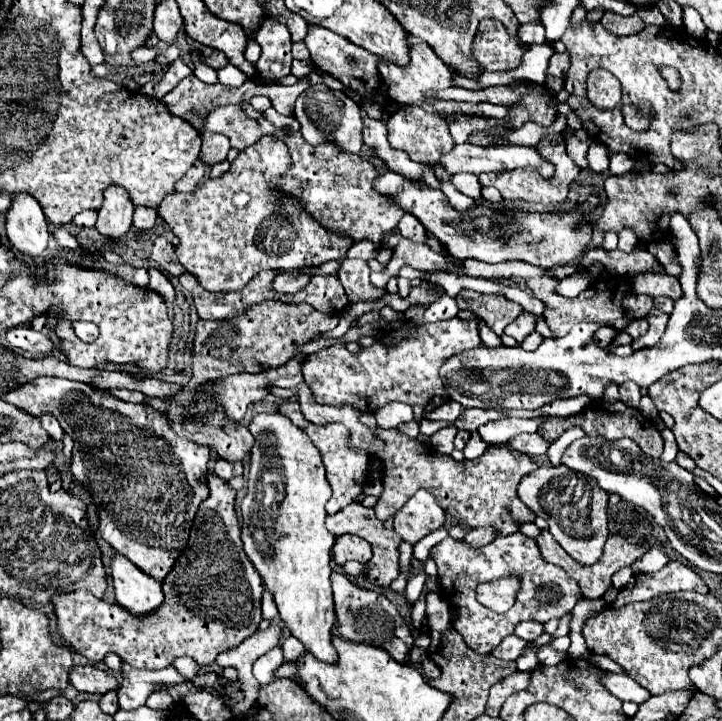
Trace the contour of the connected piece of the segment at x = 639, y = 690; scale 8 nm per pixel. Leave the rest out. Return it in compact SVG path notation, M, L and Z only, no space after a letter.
M605 673L605 677L601 677L601 685L603 683L609 689L609 693L613 693L621 701L633 701L639 705L651 697L637 681L621 673Z

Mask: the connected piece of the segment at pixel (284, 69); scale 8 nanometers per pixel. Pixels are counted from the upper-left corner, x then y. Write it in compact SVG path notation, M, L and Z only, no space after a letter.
M265 19L255 41L261 45L261 57L255 63L257 73L261 73L261 79L273 81L279 77L287 77L293 61L291 35L287 27L275 19Z

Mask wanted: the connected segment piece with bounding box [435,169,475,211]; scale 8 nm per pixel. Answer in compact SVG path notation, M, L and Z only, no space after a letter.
M435 169L435 177L437 181L441 181L441 191L447 195L449 203L453 209L459 209L459 211L467 211L471 205L475 205L473 199L469 199L467 195L459 193L453 185L451 185L451 175L445 173L445 169Z

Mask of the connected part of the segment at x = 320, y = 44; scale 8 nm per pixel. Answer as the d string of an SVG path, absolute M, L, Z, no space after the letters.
M309 25L303 43L307 45L307 49L311 53L311 61L315 67L323 69L325 75L339 79L345 87L351 87L353 91L361 93L367 99L367 103L363 105L365 115L369 115L373 119L389 119L389 115L383 113L379 107L379 103L387 103L389 99L377 95L377 89L381 85L381 77L377 71L377 57L373 57L373 53L353 45L351 41L345 41L345 37L337 37L337 33L329 31L329 29L321 29L319 25Z

